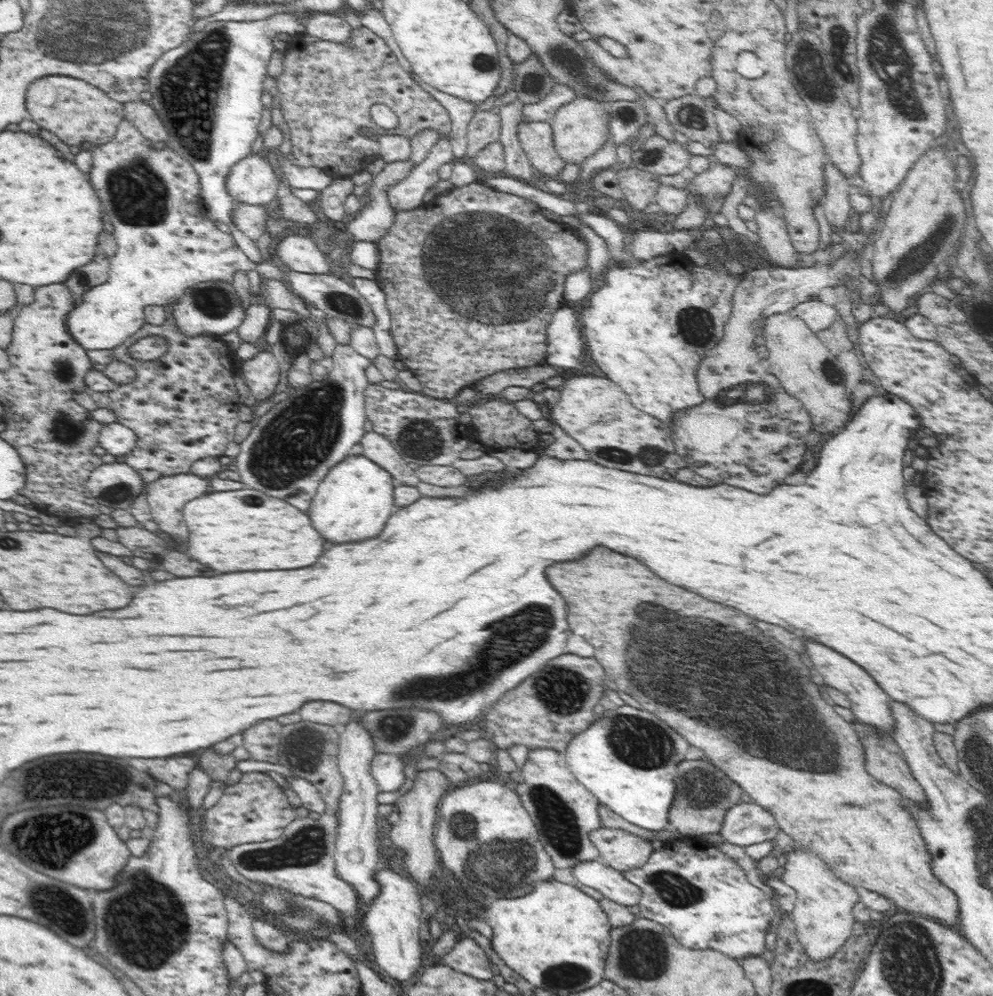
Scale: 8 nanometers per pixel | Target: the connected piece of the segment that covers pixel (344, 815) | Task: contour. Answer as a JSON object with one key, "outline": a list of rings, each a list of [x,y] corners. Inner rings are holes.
{"outline":[[[354,711],[353,718],[346,724],[344,732],[338,738],[339,751],[337,754],[337,765],[343,776],[343,793],[339,802],[339,824],[337,828],[337,839],[335,842],[335,864],[338,877],[346,883],[351,884],[355,892],[359,895],[362,906],[369,907],[372,900],[380,893],[378,881],[376,881],[377,872],[382,868],[380,853],[378,852],[378,796],[379,788],[376,780],[370,774],[370,765],[372,759],[377,754],[374,748],[370,733],[365,729],[361,722],[362,712]]]}

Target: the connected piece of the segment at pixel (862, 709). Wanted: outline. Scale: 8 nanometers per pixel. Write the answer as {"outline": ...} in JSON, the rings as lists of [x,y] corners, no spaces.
{"outline":[[[806,640],[806,648],[808,648],[808,656],[814,664],[814,668],[823,676],[826,686],[830,688],[836,688],[840,690],[850,700],[850,710],[853,719],[865,726],[873,726],[877,728],[881,734],[892,736],[894,734],[894,717],[890,712],[890,700],[891,698],[882,692],[882,688],[854,662],[850,662],[846,656],[838,654],[838,652],[832,652],[830,648],[822,646],[822,644],[816,644],[816,642],[810,642]]]}

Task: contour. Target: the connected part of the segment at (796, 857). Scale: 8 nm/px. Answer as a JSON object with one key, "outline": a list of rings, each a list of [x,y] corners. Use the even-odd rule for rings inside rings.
{"outline":[[[794,850],[785,856],[788,860],[786,872],[780,880],[797,893],[797,902],[790,915],[796,928],[798,943],[813,962],[826,960],[834,956],[852,934],[855,923],[855,918],[852,918],[853,909],[859,902],[858,889],[844,884],[820,858],[810,852]]]}

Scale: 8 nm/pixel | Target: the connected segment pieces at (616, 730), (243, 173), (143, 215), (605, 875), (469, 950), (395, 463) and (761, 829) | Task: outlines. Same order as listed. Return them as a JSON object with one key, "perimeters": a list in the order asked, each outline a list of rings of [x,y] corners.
{"perimeters":[[[[625,704],[613,710],[604,710],[602,717],[594,720],[590,728],[570,740],[564,756],[576,780],[598,799],[599,804],[608,806],[624,820],[640,828],[660,832],[667,829],[668,810],[677,793],[675,767],[692,750],[692,745],[681,734],[674,732],[664,720],[651,712]]],[[[259,153],[234,164],[228,177],[226,189],[238,203],[265,206],[277,198],[279,179],[268,159]]],[[[124,118],[110,141],[92,148],[90,178],[102,200],[102,208],[114,226],[118,247],[110,258],[108,280],[84,292],[82,302],[75,305],[66,318],[66,329],[74,337],[74,342],[86,350],[113,350],[147,323],[146,307],[173,305],[194,284],[232,281],[234,274],[242,270],[256,270],[262,278],[289,283],[289,274],[279,269],[278,262],[250,261],[231,233],[220,230],[207,216],[201,206],[200,180],[194,167],[176,151],[168,147],[156,149],[152,143]]],[[[585,861],[576,864],[572,873],[578,883],[596,889],[604,898],[617,904],[636,906],[642,899],[642,890],[629,882],[620,871],[597,861]]],[[[466,938],[456,942],[449,953],[443,957],[444,965],[461,972],[472,975],[478,980],[494,979],[490,969],[490,960],[483,948],[474,940]]],[[[376,431],[365,432],[360,444],[364,456],[388,471],[395,483],[416,487],[420,482],[416,471],[410,467],[409,462],[402,459],[388,437]]],[[[736,804],[726,812],[720,833],[726,842],[745,847],[774,841],[780,832],[774,816],[759,804]]]]}

